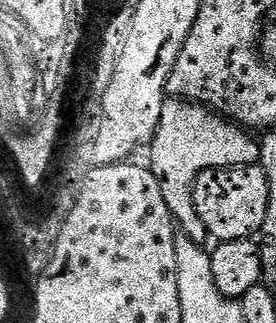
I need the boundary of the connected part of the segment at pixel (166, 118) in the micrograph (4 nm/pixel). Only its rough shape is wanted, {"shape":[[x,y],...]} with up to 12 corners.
{"shape":[[165,101],[150,168],[172,221],[201,244],[207,170],[254,166],[260,143],[198,102]]}

